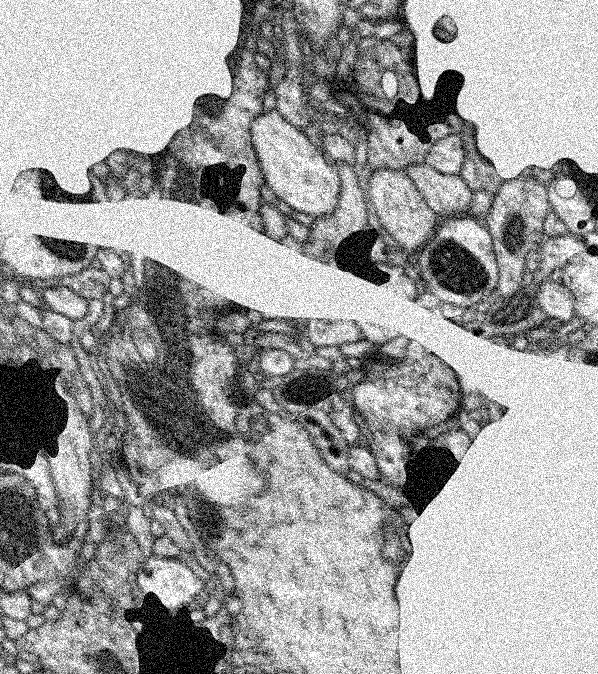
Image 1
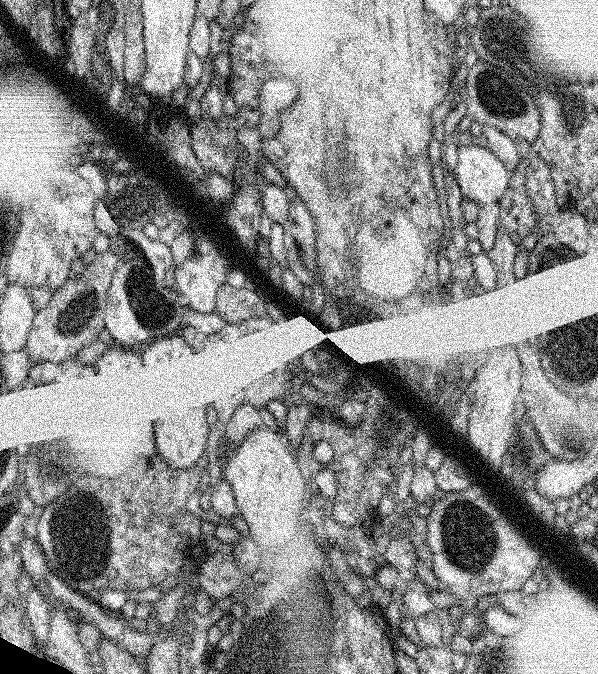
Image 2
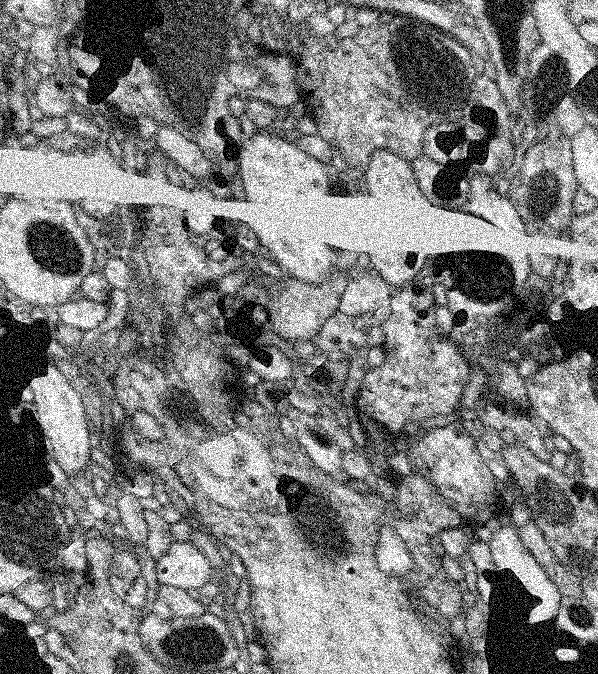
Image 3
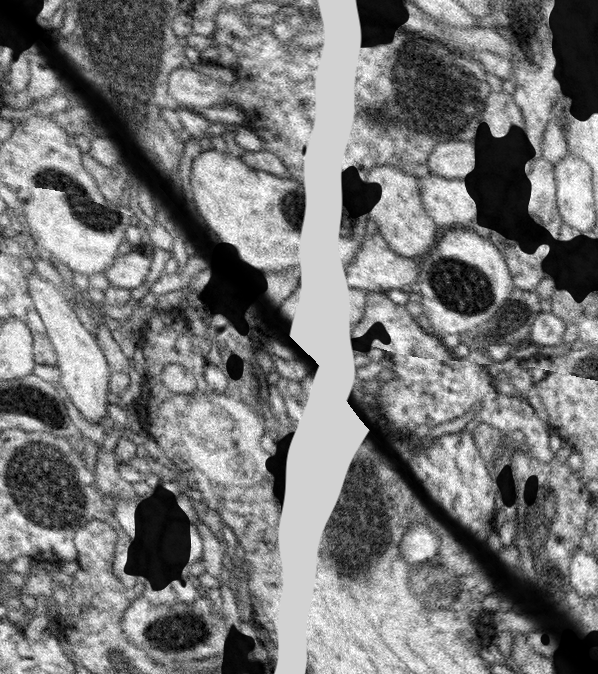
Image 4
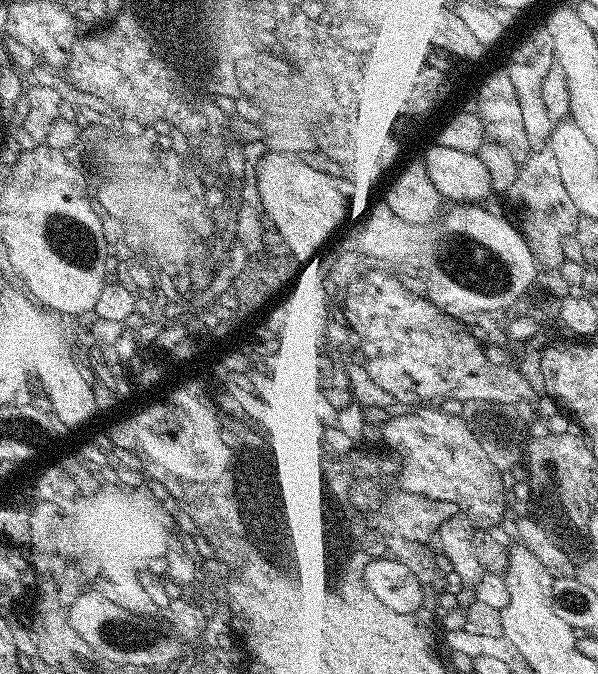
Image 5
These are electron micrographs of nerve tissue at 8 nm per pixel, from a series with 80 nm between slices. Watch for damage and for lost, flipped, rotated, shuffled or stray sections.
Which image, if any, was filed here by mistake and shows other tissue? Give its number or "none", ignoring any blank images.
none

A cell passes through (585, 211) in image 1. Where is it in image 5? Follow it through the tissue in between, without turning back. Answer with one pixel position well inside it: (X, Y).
(577, 159)

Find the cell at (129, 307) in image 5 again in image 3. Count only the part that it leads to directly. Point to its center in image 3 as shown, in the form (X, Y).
(86, 315)

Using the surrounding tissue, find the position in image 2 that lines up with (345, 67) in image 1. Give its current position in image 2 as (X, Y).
(167, 571)

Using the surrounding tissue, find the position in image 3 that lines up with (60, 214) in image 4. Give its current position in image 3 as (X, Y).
(20, 260)

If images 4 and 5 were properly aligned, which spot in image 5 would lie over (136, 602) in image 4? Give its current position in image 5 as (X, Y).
(95, 593)

